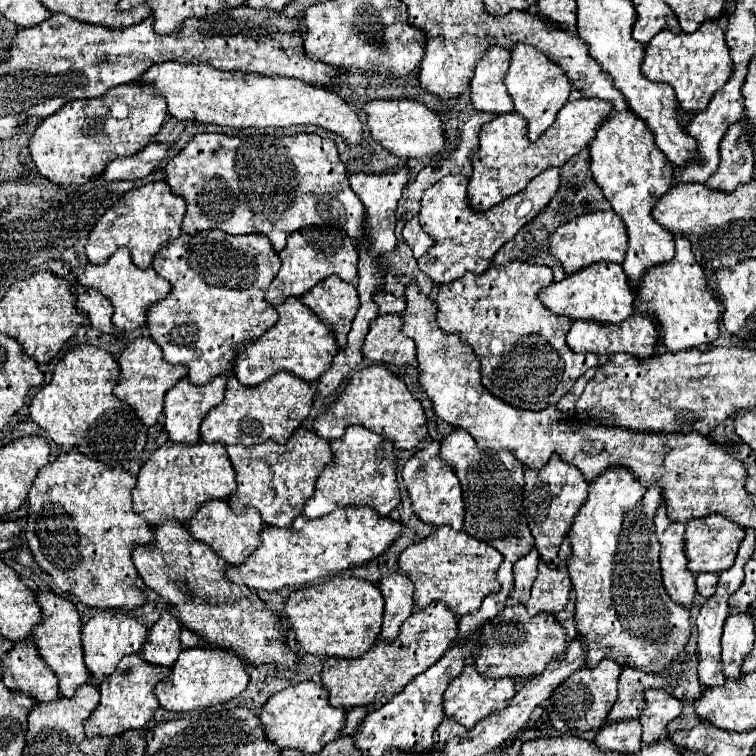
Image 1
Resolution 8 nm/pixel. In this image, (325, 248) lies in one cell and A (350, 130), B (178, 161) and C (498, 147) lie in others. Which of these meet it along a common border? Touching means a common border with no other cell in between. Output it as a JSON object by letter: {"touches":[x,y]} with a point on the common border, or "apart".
{"A":"apart","B":{"touches":[318,225]},"C":"apart"}

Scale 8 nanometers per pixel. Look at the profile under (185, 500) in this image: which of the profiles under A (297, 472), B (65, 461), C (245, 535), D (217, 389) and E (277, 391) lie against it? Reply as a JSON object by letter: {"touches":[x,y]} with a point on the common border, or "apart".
{"A":{"touches":[233,470]},"B":{"touches":[133,507]},"C":{"touches":[203,503]},"D":{"touches":[184,442]},"E":{"touches":[213,442]}}

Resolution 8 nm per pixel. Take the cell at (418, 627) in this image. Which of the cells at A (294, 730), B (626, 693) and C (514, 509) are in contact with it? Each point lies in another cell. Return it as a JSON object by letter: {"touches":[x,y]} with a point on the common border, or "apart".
{"A":{"touches":[329,699]},"B":"apart","C":{"touches":[457,631]}}

